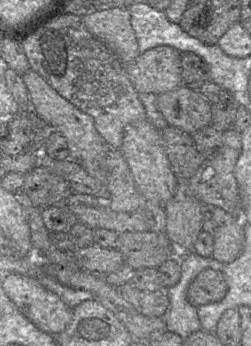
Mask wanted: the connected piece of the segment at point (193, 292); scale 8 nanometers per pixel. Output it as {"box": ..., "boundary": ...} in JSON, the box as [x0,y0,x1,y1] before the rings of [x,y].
{"box":[187,269,228,308],"boundary":[[[205,269],[191,282],[187,291],[189,303],[198,308],[220,302],[228,291],[224,274],[219,269]]]}

